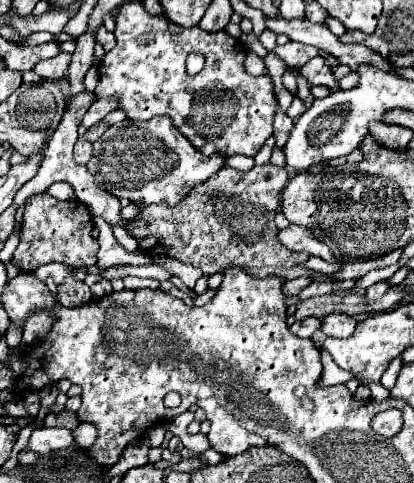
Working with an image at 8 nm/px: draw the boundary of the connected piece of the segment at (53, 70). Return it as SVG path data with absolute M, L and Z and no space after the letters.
M60 51L56 57L52 57L52 59L44 59L44 61L36 63L32 71L34 71L36 75L40 75L42 79L56 81L56 79L64 77L66 67L68 67L68 63L70 63L70 57L72 57L72 55L68 55L68 53Z

